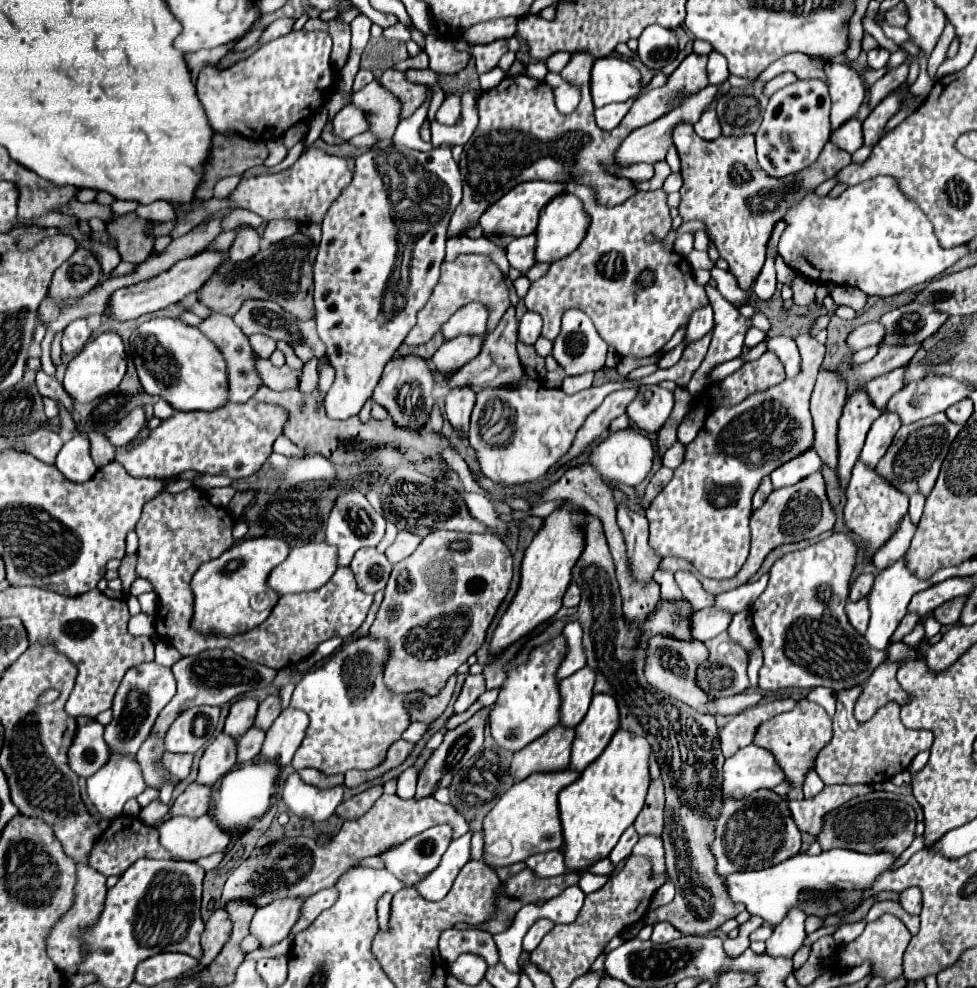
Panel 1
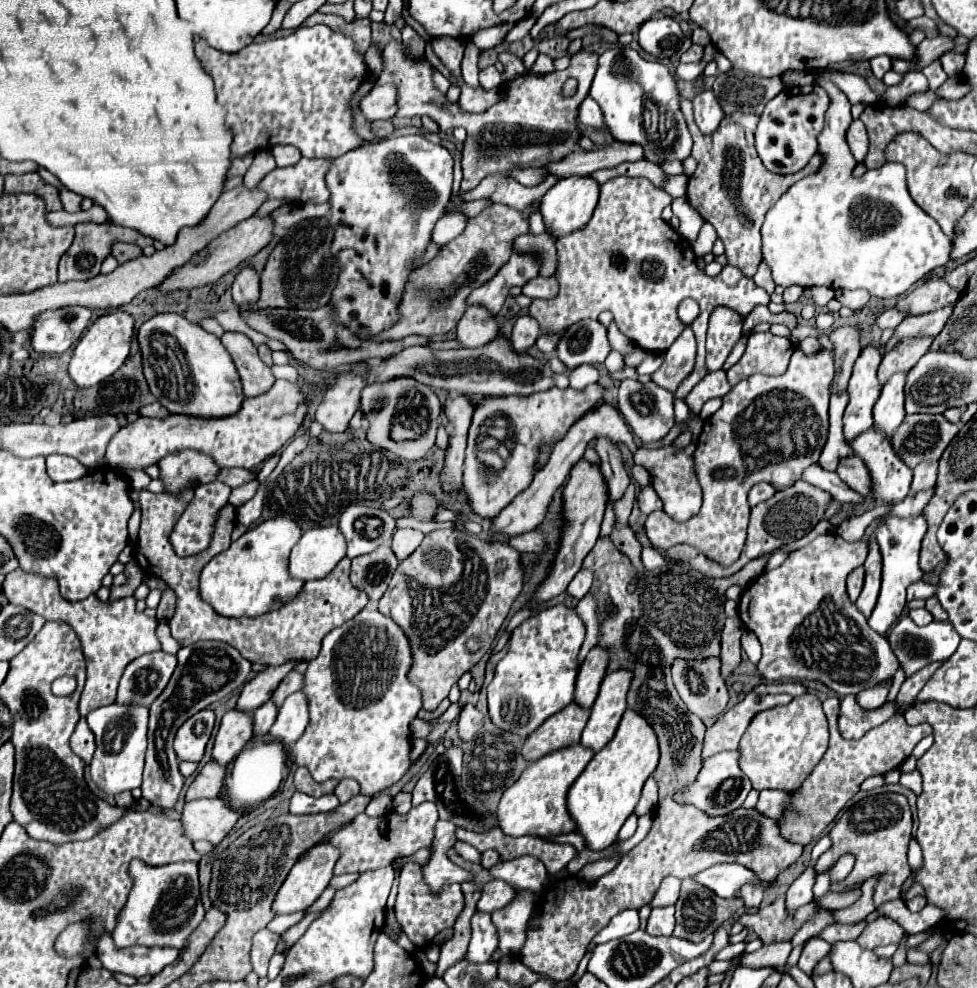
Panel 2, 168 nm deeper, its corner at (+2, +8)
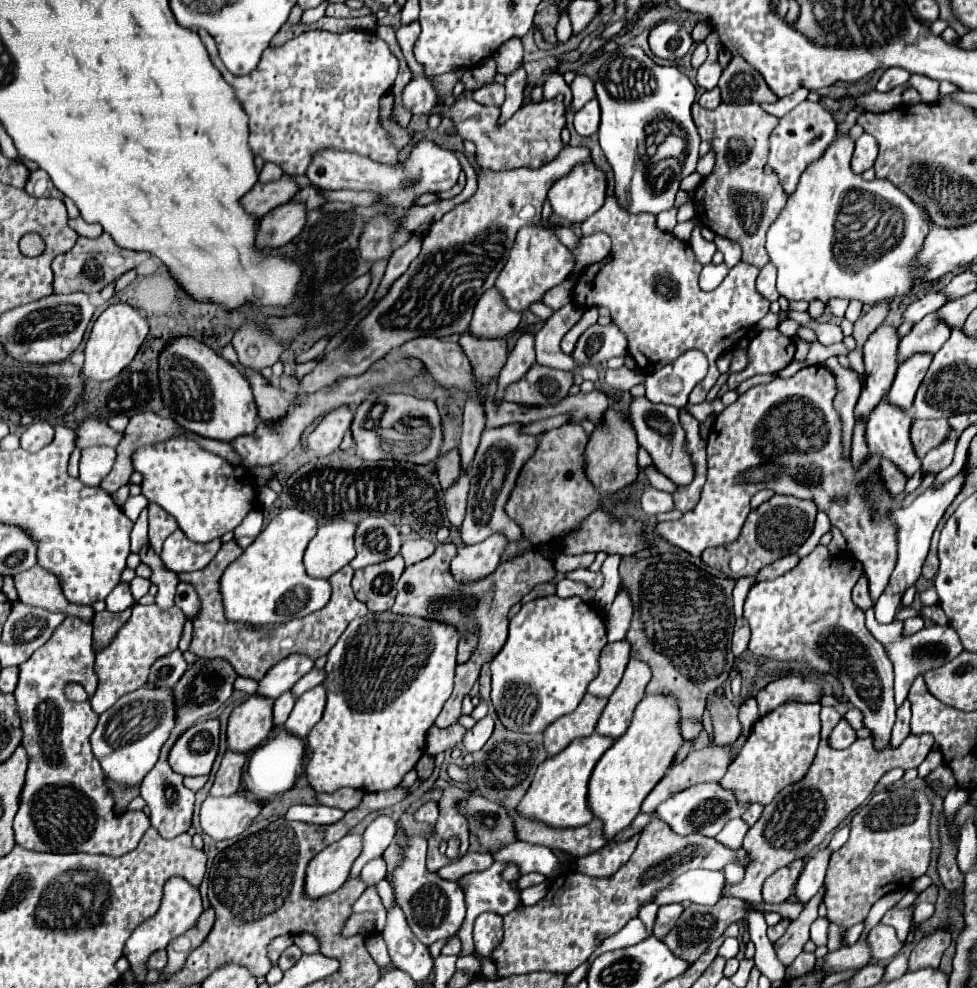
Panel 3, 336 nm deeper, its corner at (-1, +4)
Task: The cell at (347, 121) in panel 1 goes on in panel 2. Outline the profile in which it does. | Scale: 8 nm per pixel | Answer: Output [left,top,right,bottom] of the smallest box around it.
[360,84,398,120]

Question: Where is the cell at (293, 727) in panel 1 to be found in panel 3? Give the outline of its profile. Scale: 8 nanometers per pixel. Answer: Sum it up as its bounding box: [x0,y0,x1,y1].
[285,686,325,738]

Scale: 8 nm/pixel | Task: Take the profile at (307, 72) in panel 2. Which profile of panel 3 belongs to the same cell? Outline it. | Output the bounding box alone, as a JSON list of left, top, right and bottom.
[199,30,399,174]

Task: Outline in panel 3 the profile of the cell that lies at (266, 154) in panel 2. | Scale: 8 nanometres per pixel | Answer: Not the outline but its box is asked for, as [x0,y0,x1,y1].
[259,162,283,182]

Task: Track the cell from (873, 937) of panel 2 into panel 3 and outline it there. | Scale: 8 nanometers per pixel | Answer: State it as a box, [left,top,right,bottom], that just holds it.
[867,924,903,960]

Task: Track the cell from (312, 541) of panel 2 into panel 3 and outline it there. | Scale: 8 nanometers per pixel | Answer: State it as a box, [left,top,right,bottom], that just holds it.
[303,522,355,578]

